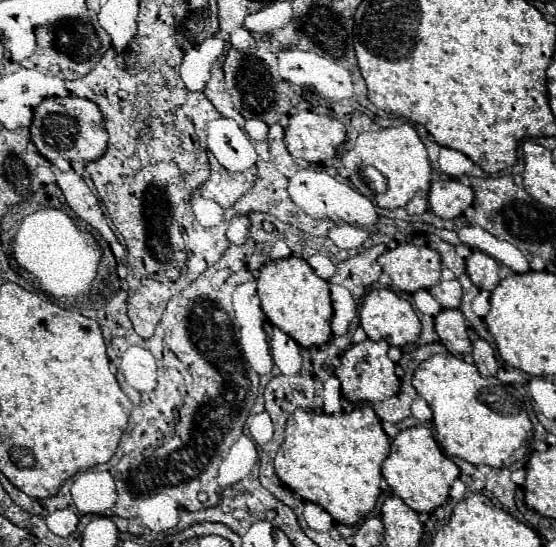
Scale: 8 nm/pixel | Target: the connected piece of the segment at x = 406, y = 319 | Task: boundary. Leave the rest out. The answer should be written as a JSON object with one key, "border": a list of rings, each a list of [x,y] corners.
{"border":[[[372,288],[360,308],[360,324],[370,340],[386,338],[390,344],[414,342],[420,322],[412,306],[388,288]]]}

